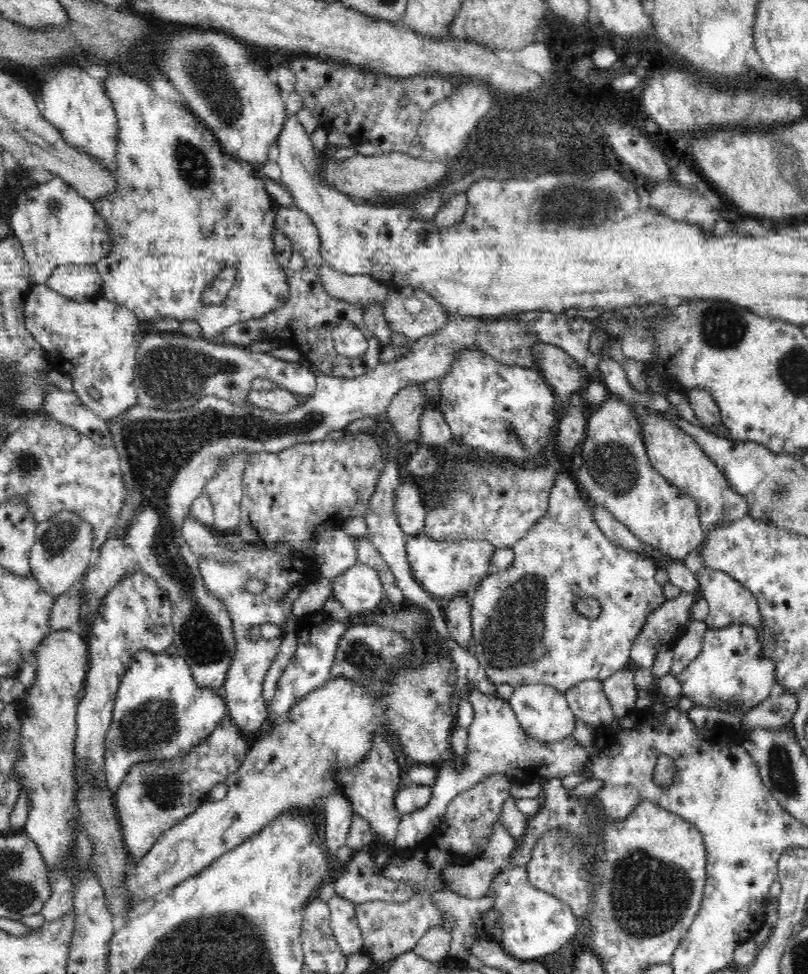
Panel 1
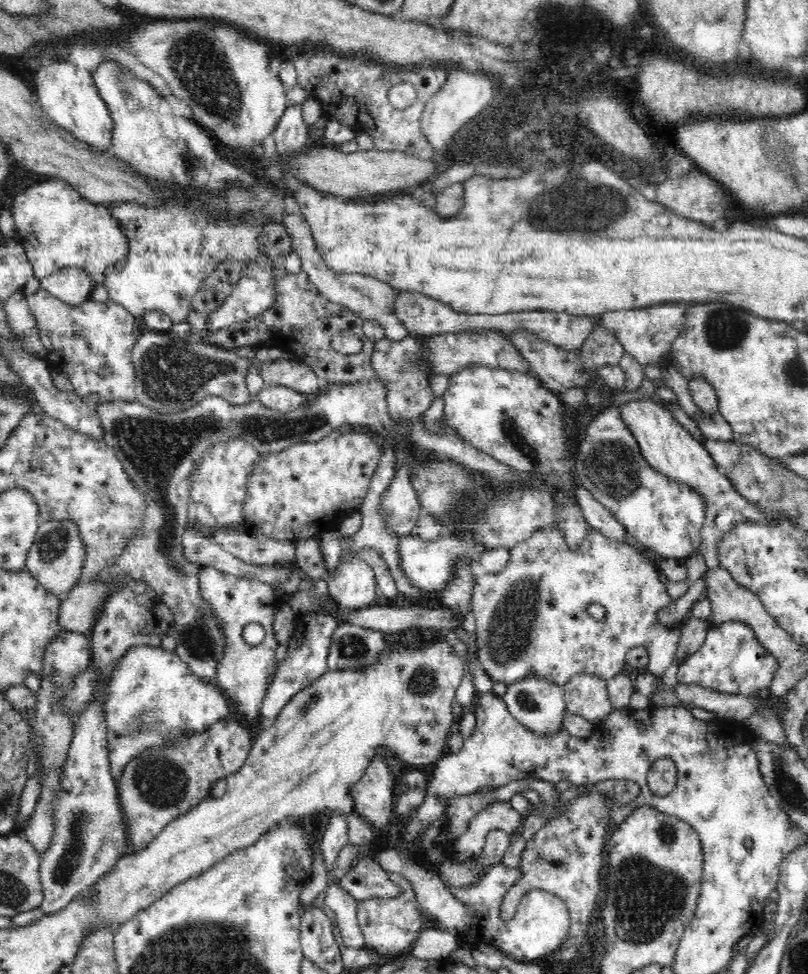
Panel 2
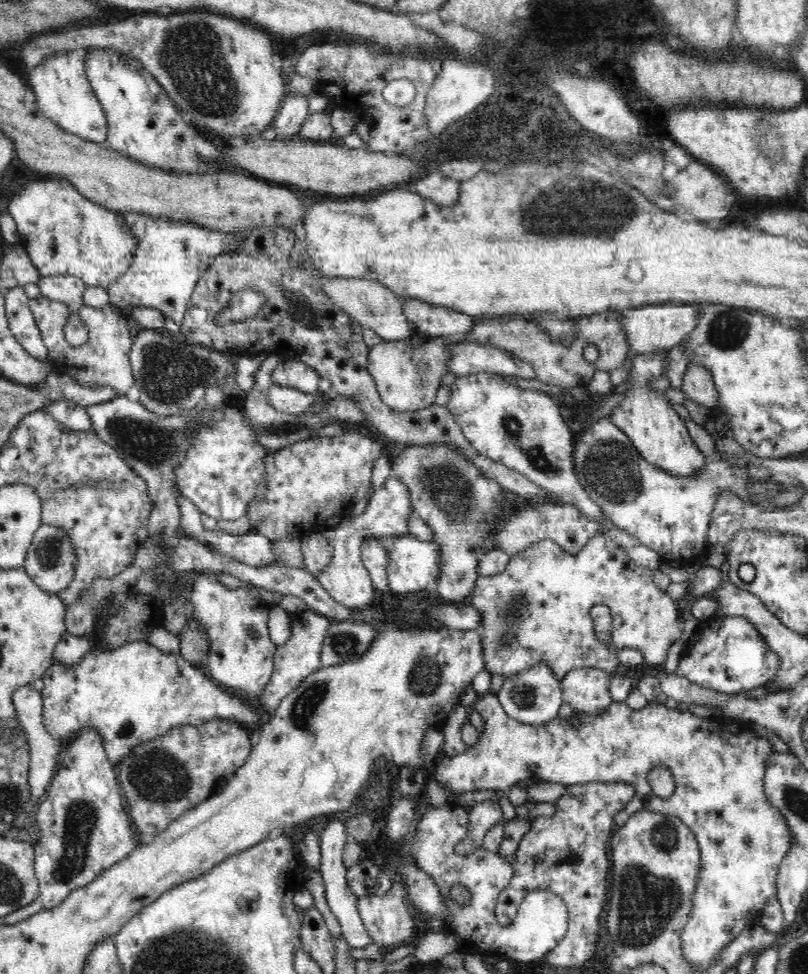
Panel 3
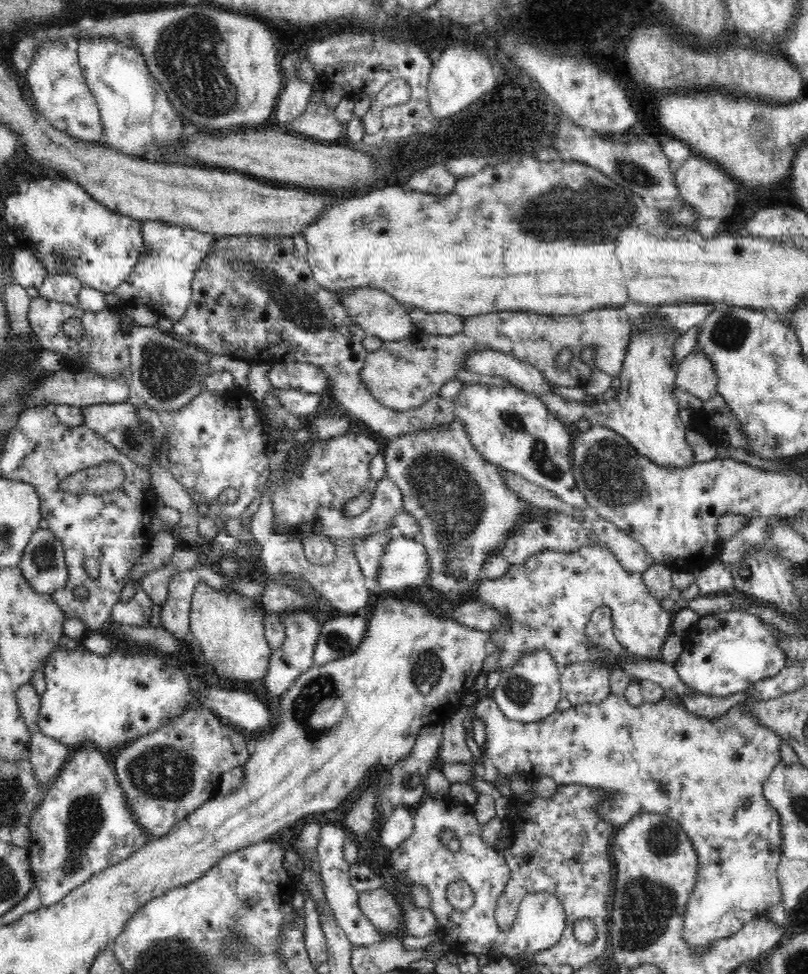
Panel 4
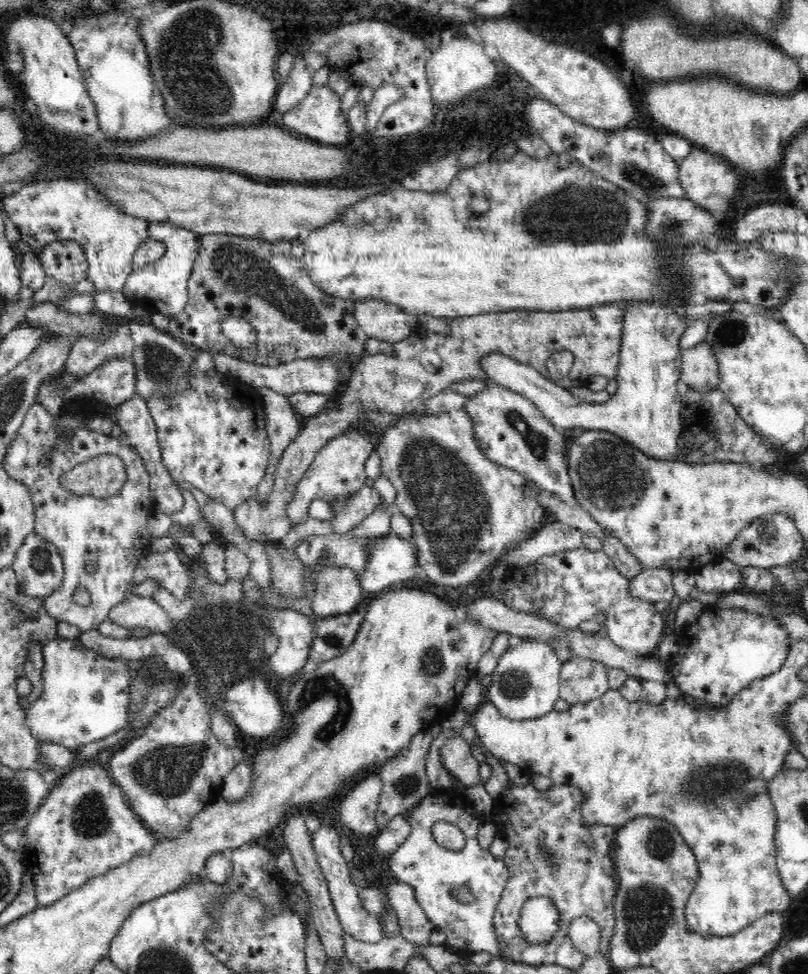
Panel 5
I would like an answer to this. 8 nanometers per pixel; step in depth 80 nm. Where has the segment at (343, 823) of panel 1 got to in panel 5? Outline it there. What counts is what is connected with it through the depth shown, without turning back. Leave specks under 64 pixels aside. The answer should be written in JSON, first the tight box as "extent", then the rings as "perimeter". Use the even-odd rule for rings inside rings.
{"extent":[313,826,383,943],"perimeter":[[[321,826],[316,832],[313,832],[313,847],[315,855],[320,865],[320,869],[326,877],[328,883],[329,895],[337,912],[342,928],[359,942],[376,943],[383,938],[383,926],[380,919],[368,913],[368,910],[362,905],[360,898],[360,887],[354,884],[352,880],[352,865],[343,857],[340,848],[340,835],[330,827]]]}

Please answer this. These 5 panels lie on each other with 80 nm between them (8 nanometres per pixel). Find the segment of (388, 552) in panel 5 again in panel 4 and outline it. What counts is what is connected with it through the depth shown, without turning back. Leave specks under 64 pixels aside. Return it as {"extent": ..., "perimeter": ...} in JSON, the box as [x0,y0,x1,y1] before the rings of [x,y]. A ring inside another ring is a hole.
{"extent":[378,526,430,591],"perimeter":[[[395,526],[390,527],[391,539],[380,560],[378,586],[385,591],[422,586],[430,578],[426,549],[420,541],[404,538]]]}

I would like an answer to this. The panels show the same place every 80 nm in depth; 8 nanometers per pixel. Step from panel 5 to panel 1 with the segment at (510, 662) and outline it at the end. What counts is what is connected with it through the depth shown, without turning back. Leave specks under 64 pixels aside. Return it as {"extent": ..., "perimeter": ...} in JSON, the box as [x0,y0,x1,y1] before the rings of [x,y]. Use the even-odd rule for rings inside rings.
{"extent":[508,684,577,742],"perimeter":[[[546,684],[522,685],[514,687],[508,701],[525,733],[532,739],[542,742],[558,742],[563,738],[572,737],[577,718],[568,706],[565,692]]]}

